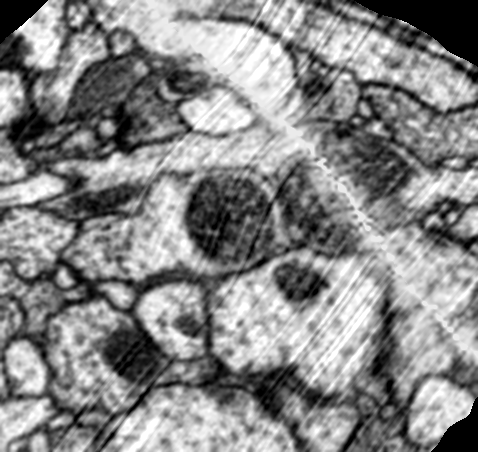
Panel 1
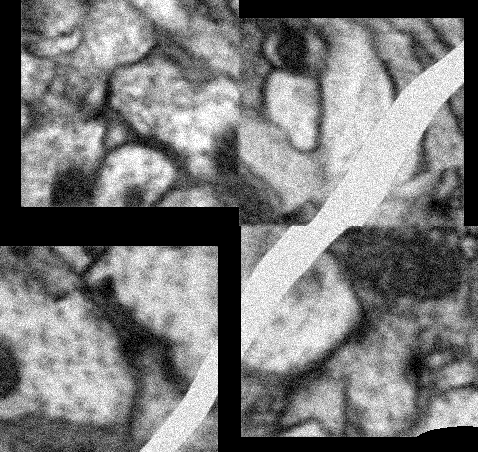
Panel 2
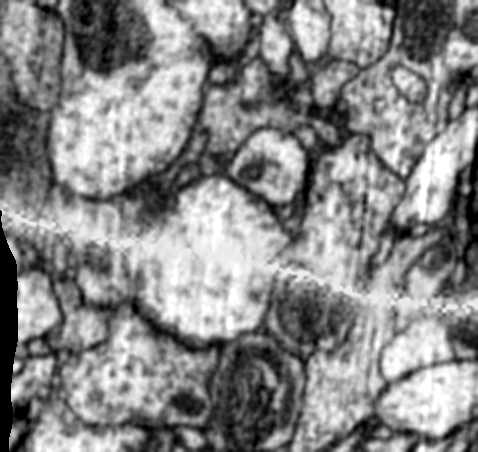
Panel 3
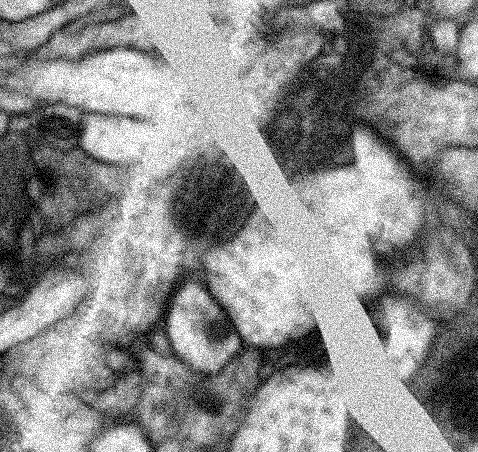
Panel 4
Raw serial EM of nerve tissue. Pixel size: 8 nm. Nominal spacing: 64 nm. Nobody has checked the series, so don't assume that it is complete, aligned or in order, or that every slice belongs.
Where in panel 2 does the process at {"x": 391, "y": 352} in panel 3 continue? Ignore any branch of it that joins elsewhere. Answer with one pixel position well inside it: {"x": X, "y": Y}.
{"x": 293, "y": 101}

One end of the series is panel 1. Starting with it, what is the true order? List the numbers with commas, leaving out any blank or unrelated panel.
1, 2, 4, 3

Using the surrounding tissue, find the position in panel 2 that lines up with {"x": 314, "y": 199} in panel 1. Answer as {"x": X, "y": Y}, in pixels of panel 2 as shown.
{"x": 372, "y": 233}

